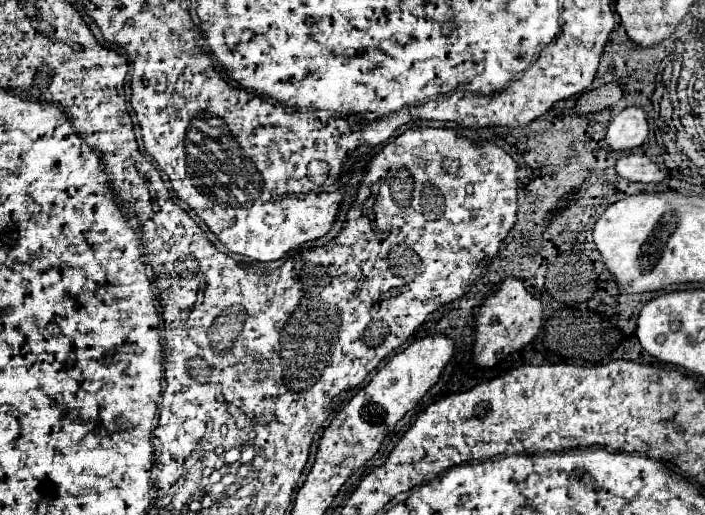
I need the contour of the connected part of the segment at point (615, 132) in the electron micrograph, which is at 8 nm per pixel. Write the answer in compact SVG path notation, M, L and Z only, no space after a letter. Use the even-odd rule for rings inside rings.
M626 107L608 123L606 141L610 149L634 149L648 137L648 121L640 107Z

